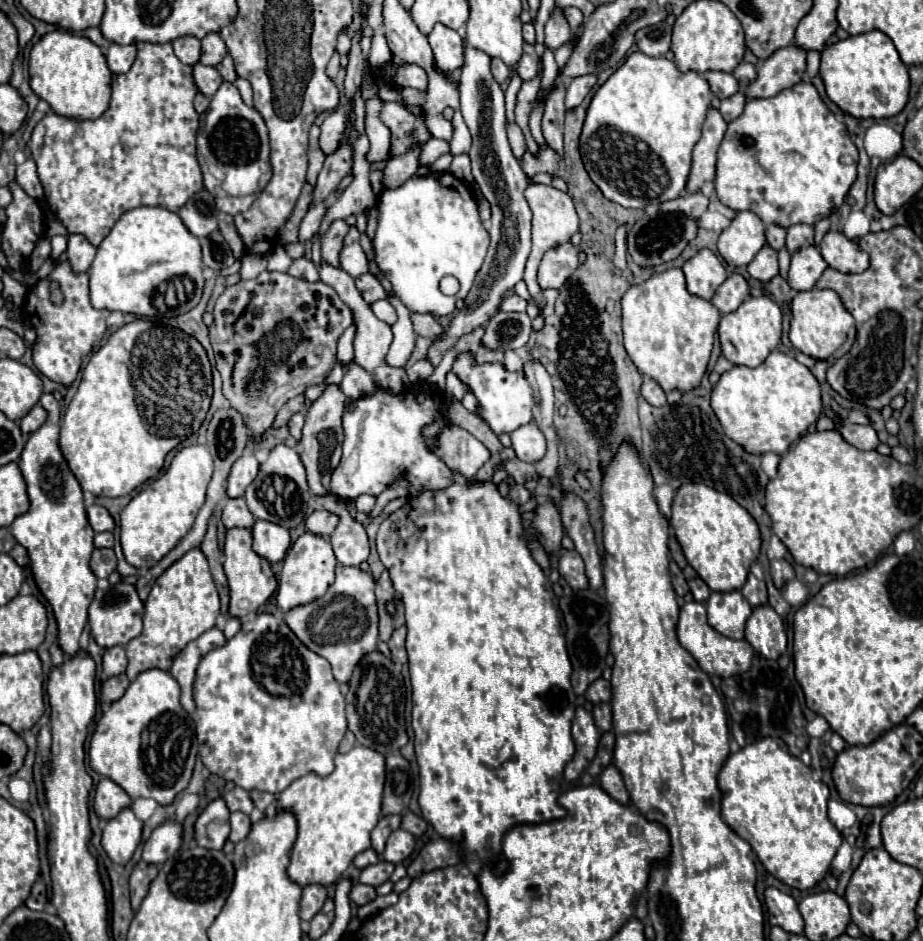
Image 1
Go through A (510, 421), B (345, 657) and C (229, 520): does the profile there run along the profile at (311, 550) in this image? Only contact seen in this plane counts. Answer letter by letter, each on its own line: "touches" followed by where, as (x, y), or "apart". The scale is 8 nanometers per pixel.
A: apart
B: touches (317, 597)
C: apart

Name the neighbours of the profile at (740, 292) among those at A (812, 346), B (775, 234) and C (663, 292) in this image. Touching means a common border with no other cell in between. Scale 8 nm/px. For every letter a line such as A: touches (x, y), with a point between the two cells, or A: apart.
A: apart
B: apart
C: touches (716, 307)

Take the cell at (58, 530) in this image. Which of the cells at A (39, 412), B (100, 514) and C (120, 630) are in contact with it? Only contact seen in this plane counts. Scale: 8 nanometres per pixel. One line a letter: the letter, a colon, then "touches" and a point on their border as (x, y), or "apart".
A: touches (43, 423)
B: touches (88, 520)
C: touches (88, 608)

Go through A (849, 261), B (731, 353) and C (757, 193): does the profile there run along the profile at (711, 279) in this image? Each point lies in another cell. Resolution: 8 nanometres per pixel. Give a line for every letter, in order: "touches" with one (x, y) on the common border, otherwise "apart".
A: apart
B: apart
C: apart

